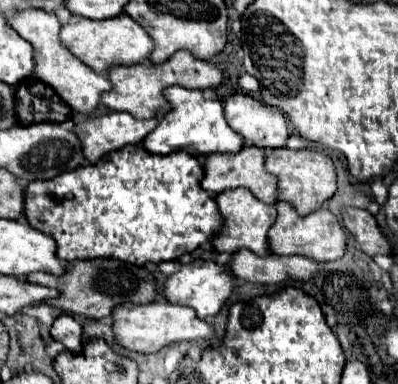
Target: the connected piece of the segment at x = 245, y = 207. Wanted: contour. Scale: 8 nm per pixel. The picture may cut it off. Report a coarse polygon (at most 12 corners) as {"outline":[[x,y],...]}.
{"outline":[[248,189],[216,195],[218,253],[268,255],[266,233],[276,207]]}

